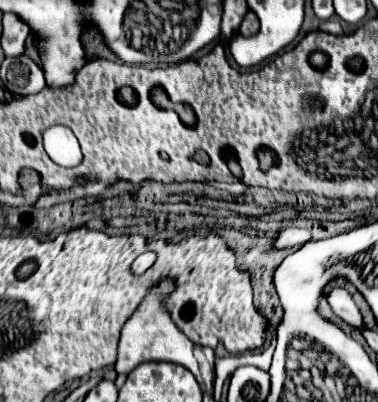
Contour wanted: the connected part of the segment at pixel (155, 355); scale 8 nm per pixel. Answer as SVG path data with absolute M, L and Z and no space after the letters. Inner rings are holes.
M168 275L162 277L146 293L146 297L138 305L138 309L132 313L132 317L122 327L122 335L120 335L120 343L118 343L118 359L114 365L118 375L128 375L136 369L136 365L146 363L146 361L170 361L170 363L196 361L196 355L194 355L196 345L176 327L176 323L168 315L168 307L164 301L166 301L166 297L170 297L172 291L176 291L174 279Z

